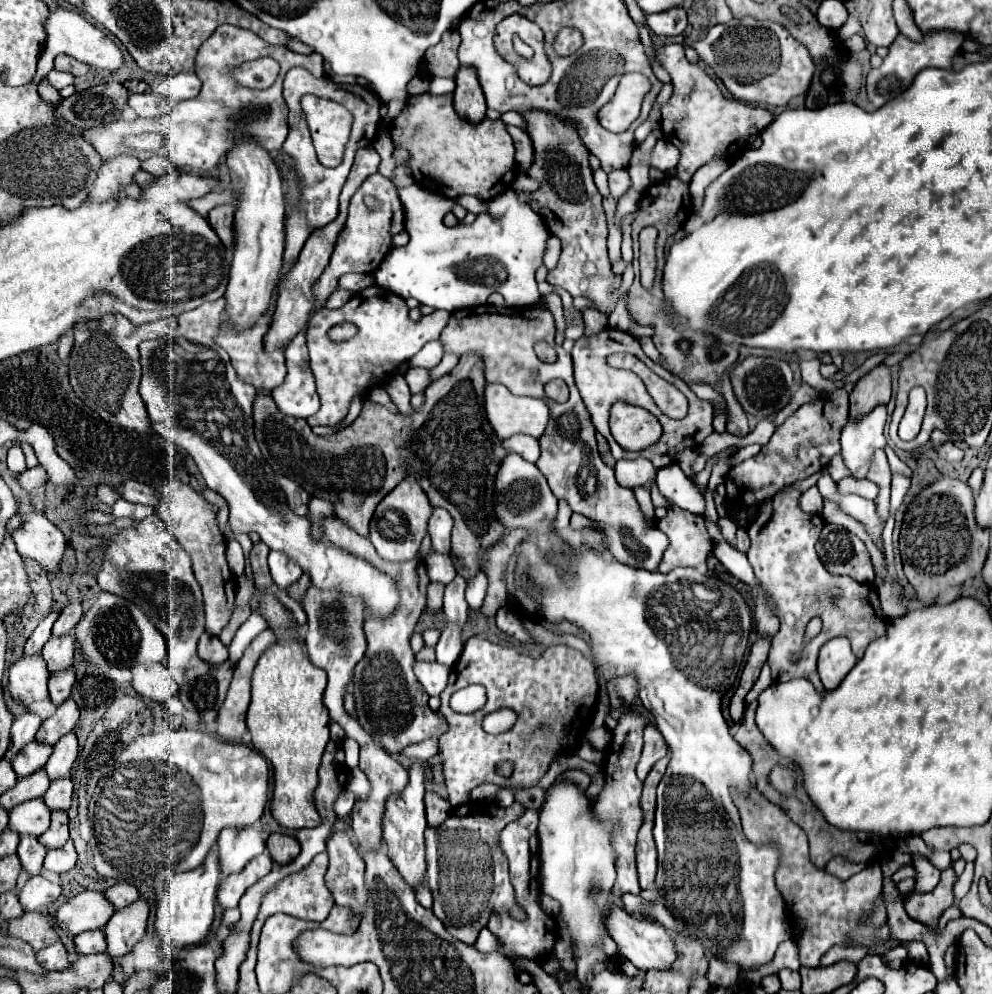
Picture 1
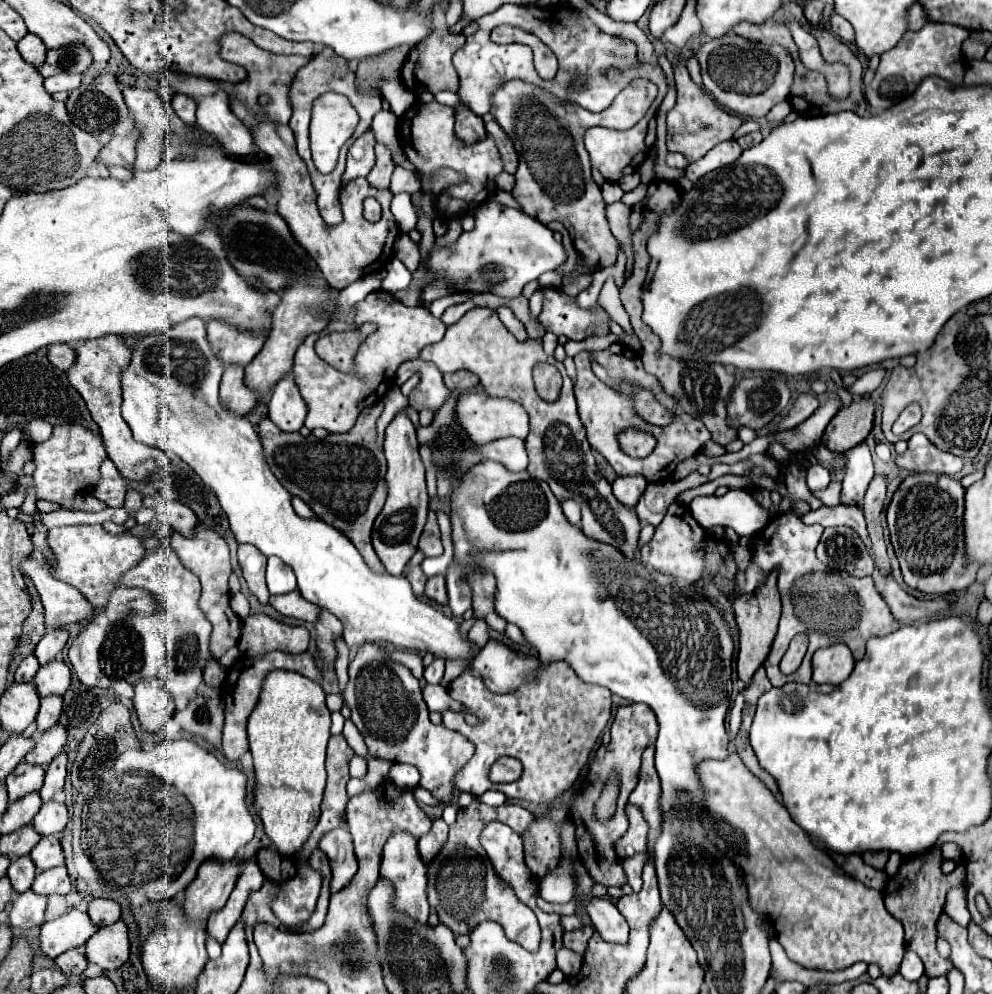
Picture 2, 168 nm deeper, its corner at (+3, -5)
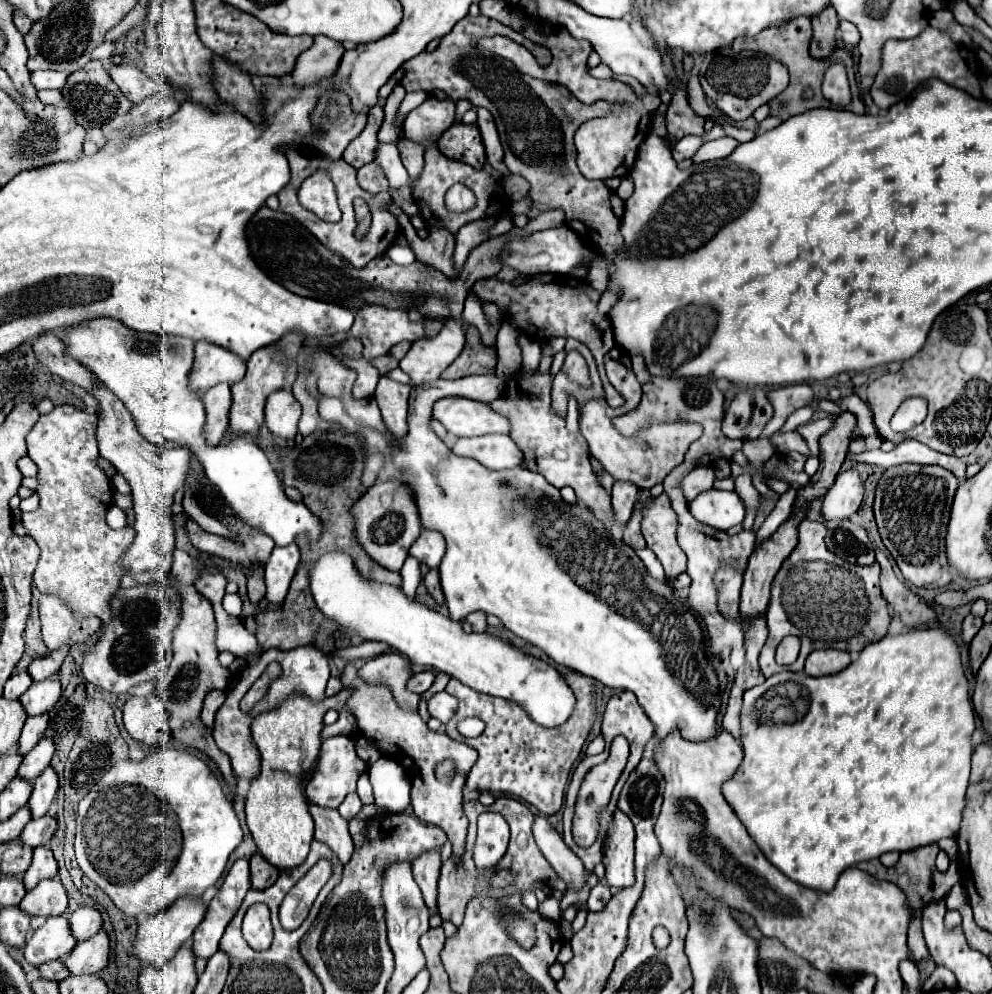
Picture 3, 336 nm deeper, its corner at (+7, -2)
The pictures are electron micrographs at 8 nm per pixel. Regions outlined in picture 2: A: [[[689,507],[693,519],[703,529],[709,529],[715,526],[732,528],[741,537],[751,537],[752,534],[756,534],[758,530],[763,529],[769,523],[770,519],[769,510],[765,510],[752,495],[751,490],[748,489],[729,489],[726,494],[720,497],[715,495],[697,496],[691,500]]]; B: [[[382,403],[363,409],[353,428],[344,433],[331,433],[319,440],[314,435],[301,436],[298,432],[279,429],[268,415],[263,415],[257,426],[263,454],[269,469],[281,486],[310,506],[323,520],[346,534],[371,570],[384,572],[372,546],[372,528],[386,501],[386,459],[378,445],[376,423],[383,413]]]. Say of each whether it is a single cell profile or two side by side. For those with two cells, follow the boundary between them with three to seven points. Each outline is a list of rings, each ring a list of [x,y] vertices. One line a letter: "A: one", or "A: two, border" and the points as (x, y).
A: one
B: one

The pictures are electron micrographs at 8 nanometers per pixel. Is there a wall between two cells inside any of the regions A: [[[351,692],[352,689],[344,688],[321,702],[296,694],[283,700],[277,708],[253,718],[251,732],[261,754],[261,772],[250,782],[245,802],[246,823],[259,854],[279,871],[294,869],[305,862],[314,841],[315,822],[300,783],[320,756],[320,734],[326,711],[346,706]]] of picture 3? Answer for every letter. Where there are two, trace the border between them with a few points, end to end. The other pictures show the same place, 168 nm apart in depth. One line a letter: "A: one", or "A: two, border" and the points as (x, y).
A: one

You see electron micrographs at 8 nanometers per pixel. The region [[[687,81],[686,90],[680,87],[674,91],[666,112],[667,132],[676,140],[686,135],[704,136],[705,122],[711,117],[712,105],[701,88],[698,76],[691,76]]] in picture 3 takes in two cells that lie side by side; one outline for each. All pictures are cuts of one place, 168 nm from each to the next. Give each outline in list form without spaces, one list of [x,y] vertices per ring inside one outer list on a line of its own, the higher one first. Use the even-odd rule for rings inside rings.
[[[691,76],[687,78],[688,86],[686,88],[688,94],[688,103],[701,117],[706,119],[710,118],[710,112],[712,105],[709,103],[703,88],[701,88],[700,81],[698,80],[698,76]]]
[[[680,87],[672,94],[671,104],[666,112],[666,129],[676,140],[686,135],[704,136],[706,118],[695,113],[688,103],[687,90]]]

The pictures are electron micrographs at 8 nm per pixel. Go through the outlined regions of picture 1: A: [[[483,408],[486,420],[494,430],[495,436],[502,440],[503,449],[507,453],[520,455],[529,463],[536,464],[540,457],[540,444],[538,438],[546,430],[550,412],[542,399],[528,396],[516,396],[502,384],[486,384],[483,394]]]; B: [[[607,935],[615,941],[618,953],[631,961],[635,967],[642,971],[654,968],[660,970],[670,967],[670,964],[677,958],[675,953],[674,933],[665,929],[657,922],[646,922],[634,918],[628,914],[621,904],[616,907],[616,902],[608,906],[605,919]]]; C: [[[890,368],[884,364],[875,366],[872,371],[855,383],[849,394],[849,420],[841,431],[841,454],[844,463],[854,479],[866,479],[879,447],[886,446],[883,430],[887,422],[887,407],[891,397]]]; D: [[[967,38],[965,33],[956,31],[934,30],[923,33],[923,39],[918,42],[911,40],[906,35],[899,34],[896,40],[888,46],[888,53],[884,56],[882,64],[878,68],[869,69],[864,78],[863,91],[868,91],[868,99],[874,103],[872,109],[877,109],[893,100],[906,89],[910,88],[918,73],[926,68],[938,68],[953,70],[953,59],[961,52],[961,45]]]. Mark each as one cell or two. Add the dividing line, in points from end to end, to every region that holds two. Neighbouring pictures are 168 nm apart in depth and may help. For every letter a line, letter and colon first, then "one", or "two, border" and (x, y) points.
A: two, border (537, 438), (525, 433), (516, 433), (502, 440)
B: one
C: two, border (885, 406), (880, 404), (858, 420), (849, 420)
D: one

